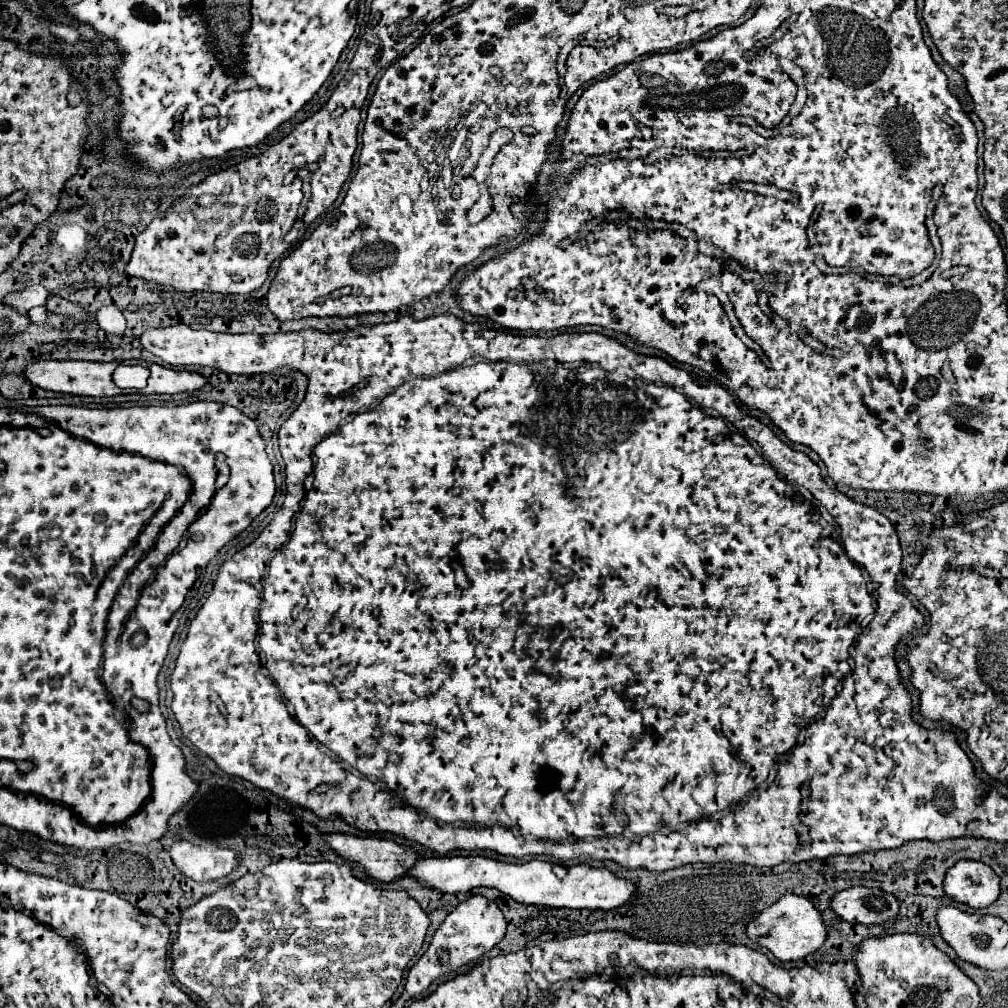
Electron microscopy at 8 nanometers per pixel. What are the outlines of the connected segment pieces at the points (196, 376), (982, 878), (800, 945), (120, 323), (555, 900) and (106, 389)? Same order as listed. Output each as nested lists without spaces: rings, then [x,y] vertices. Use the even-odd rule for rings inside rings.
[[[151,363],[151,377],[147,387],[139,389],[136,392],[143,395],[149,393],[183,393],[183,391],[199,391],[207,385],[207,379],[201,373],[193,373],[193,371],[175,371],[175,369],[167,369],[161,365]]]
[[[963,859],[947,871],[943,891],[953,901],[985,909],[999,897],[999,877],[985,863]]]
[[[783,895],[777,903],[767,907],[753,919],[747,927],[747,935],[761,947],[767,947],[779,961],[797,961],[809,953],[815,953],[827,937],[827,929],[823,925],[821,913],[813,907],[807,897],[799,895]]]
[[[105,305],[97,309],[97,313],[91,317],[93,323],[97,323],[107,333],[123,333],[125,331],[125,317],[119,307]]]
[[[427,857],[417,861],[417,865],[409,873],[413,879],[419,879],[433,889],[439,889],[441,893],[467,893],[475,887],[495,887],[501,893],[513,897],[517,903],[541,907],[609,911],[625,905],[637,889],[635,883],[617,877],[605,867],[573,865],[565,879],[557,879],[557,875],[553,873],[553,863],[543,859],[531,859],[527,863],[511,865],[487,857]]]
[[[39,361],[27,367],[25,377],[41,389],[59,391],[59,393],[81,395],[81,397],[113,397],[127,394],[130,391],[119,389],[113,383],[113,371],[117,369],[117,361],[111,363],[89,363],[89,361]]]

